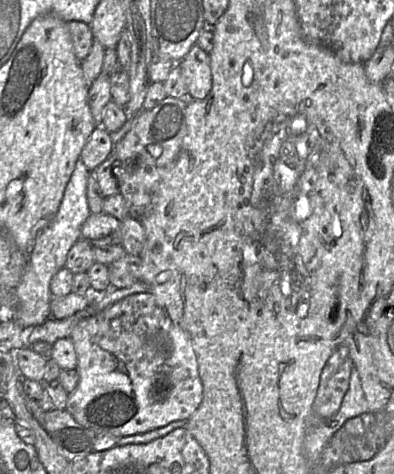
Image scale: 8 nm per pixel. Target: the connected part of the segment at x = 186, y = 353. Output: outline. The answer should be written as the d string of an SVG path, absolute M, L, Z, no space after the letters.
M151 293L127 296L84 318L70 336L77 355L78 386L69 393L65 409L89 430L123 437L144 433L177 420L188 420L203 398L198 362L188 333L175 323Z

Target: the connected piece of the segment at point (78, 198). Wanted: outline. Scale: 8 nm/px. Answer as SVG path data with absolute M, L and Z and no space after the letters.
M79 158L67 183L54 220L40 233L28 255L27 267L20 284L15 289L16 306L13 309L1 307L8 320L22 327L40 325L51 317L50 303L54 297L50 289L51 279L61 268L65 267L67 254L71 247L81 239L81 227L91 214L86 195L89 175L90 170Z

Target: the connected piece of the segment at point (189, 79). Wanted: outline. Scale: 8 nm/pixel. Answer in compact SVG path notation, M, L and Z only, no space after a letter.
M195 44L188 54L175 65L179 65L185 77L189 92L188 99L205 98L212 88L209 53Z

